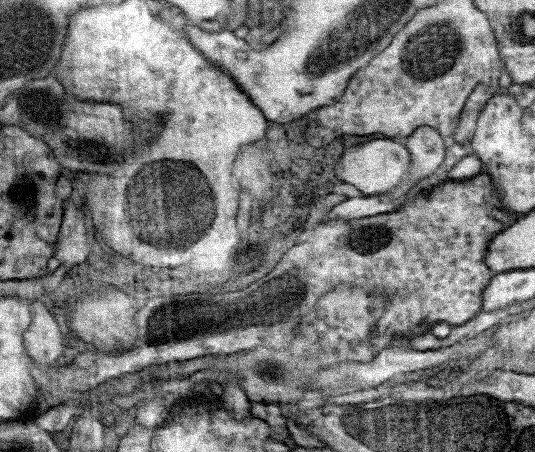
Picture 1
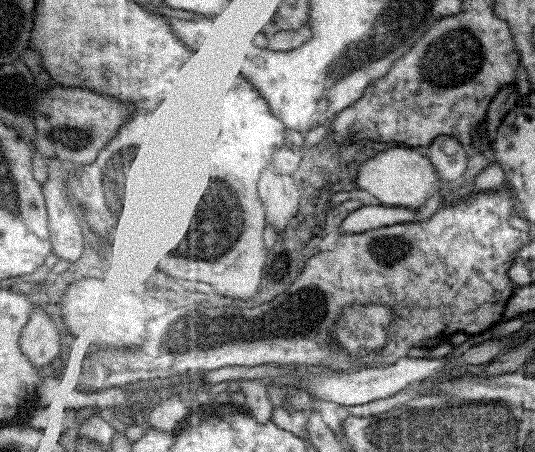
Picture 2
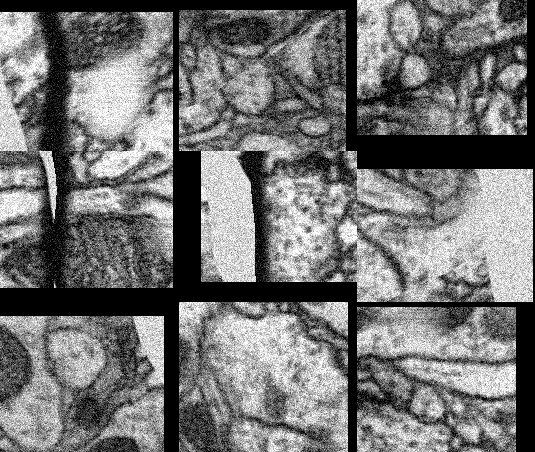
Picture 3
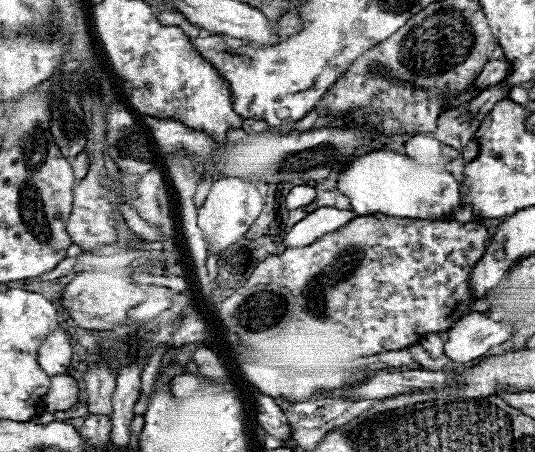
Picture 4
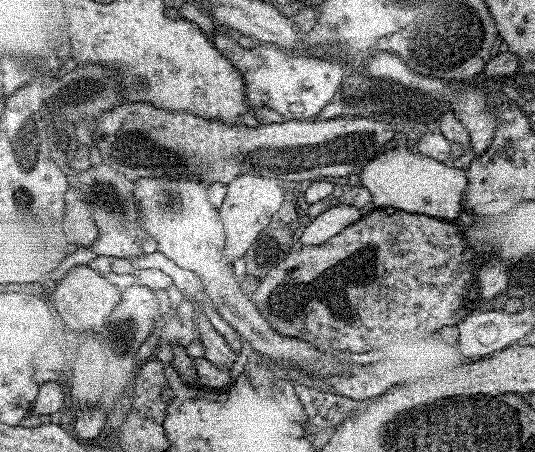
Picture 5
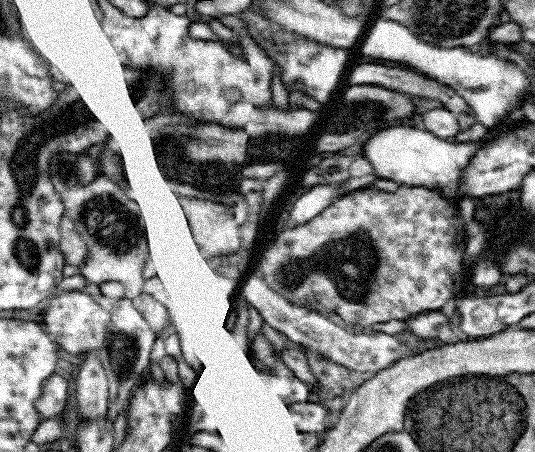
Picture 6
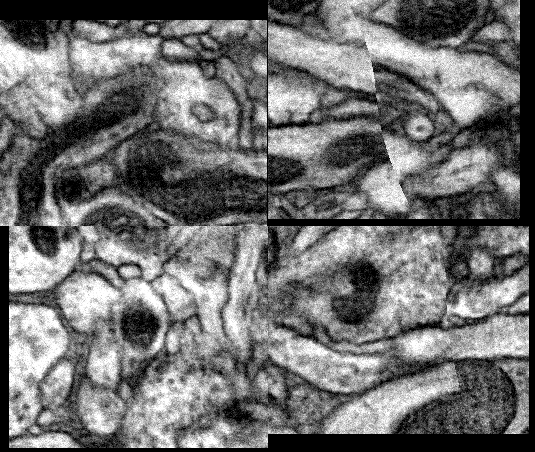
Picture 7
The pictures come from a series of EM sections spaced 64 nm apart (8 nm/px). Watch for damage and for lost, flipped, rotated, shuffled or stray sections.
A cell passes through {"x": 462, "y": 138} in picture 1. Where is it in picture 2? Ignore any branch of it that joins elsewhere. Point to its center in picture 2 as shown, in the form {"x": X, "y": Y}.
{"x": 506, "y": 99}

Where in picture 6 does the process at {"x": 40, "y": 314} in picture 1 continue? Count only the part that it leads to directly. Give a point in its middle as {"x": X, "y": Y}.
{"x": 54, "y": 391}

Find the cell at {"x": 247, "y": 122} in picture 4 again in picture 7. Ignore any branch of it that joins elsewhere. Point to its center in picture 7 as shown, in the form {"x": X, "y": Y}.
{"x": 260, "y": 141}

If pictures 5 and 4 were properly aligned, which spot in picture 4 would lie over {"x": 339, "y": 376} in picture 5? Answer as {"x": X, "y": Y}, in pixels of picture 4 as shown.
{"x": 321, "y": 382}

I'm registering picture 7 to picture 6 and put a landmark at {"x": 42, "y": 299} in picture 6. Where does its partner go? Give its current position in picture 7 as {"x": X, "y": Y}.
{"x": 59, "y": 283}

